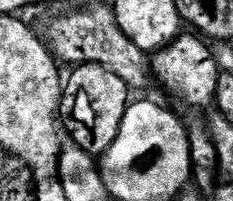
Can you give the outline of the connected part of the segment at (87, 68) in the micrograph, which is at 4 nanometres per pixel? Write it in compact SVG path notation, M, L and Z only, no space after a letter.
M95 59L84 60L71 74L66 74L61 85L62 112L71 113L71 121L75 126L71 133L75 136L74 144L80 149L87 150L92 155L110 150L115 141L117 131L121 127L121 119L129 104L129 86L117 75L112 68L99 64Z

